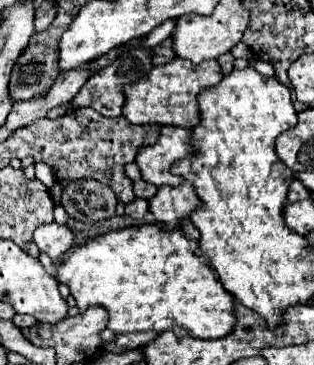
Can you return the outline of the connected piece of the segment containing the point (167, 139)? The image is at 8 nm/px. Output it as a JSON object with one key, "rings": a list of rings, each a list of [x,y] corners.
{"rings":[[[161,126],[159,140],[153,146],[137,152],[135,164],[141,170],[141,178],[155,186],[167,184],[177,186],[179,176],[169,172],[171,164],[179,158],[185,158],[191,152],[191,130],[177,126]]]}

